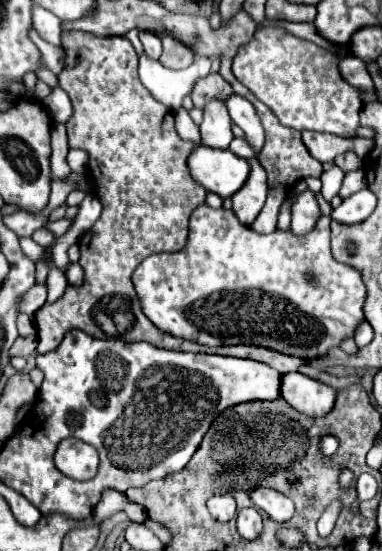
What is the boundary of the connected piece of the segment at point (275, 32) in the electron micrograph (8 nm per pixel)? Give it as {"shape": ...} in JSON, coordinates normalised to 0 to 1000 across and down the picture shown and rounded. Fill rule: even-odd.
{"shape":[[[691,33],[660,73],[613,102],[607,134],[681,181],[717,211],[770,236],[859,240],[927,250],[942,229],[937,207],[953,192],[948,163],[916,156],[890,134],[890,105],[822,76],[791,73],[733,47],[733,36]]]}

